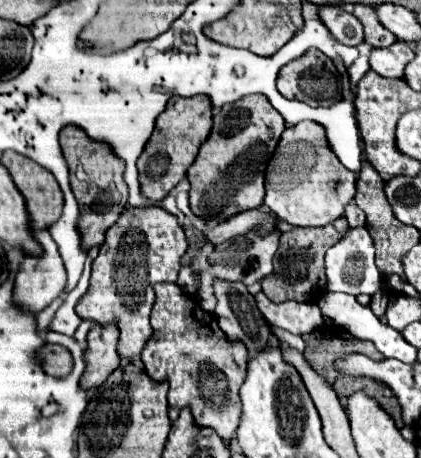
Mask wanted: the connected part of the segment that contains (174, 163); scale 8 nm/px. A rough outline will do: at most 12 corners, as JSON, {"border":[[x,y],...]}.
{"border":[[172,96],[138,158],[162,200],[212,128],[208,96]]}

